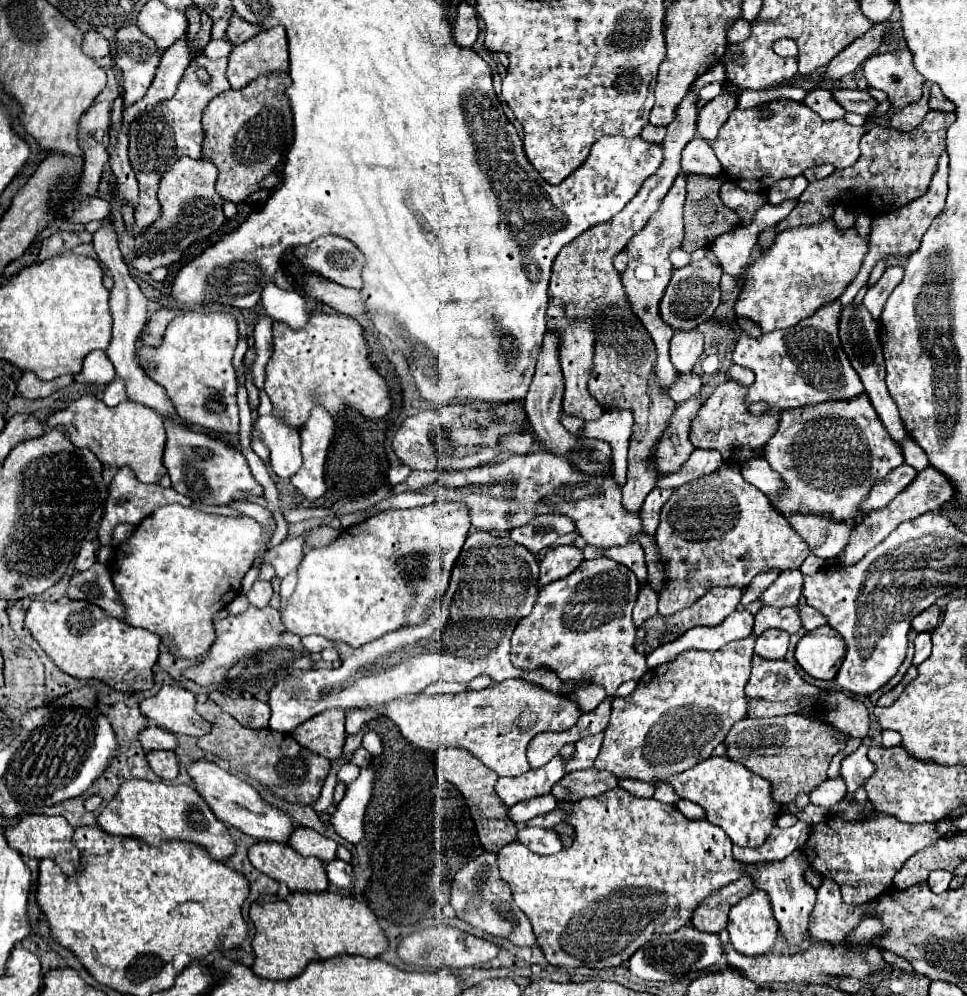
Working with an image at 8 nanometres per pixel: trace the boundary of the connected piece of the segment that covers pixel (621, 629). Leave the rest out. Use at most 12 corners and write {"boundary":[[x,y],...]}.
{"boundary":[[608,558],[540,588],[516,668],[640,680],[638,578]]}

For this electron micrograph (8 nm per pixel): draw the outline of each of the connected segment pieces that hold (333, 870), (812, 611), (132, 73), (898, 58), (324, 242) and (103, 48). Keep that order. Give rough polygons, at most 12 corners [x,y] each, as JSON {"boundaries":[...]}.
{"boundaries":[[[334,858],[326,862],[328,880],[338,888],[354,886],[352,866]],[[798,604],[804,628],[816,630],[826,626],[826,616],[812,608]],[[136,26],[116,32],[124,104],[144,98],[160,54]],[[908,48],[870,56],[868,88],[888,92],[892,106],[920,98],[924,78]],[[320,236],[294,256],[340,286],[360,288],[364,256],[340,236]],[[96,32],[84,34],[82,50],[94,60],[110,54],[108,40]]]}

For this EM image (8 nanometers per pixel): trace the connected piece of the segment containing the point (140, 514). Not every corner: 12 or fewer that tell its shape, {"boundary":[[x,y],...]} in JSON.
{"boundary":[[120,468],[98,540],[112,544],[118,524],[140,524],[164,504],[190,506],[172,488],[142,484]]}

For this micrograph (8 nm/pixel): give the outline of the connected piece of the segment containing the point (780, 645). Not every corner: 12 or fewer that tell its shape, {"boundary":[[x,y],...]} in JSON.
{"boundary":[[780,628],[756,638],[754,652],[772,660],[784,658],[790,634]]}

